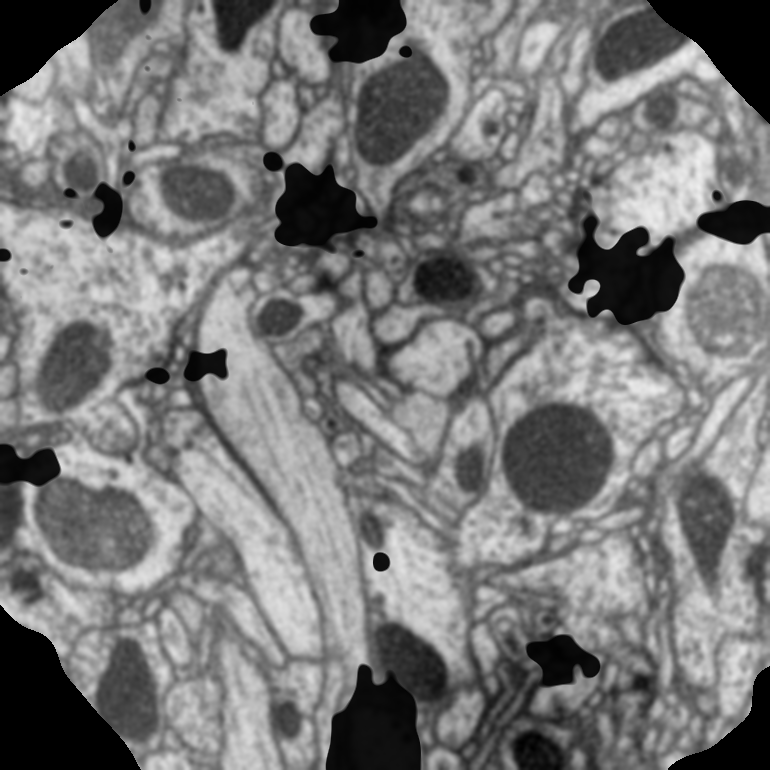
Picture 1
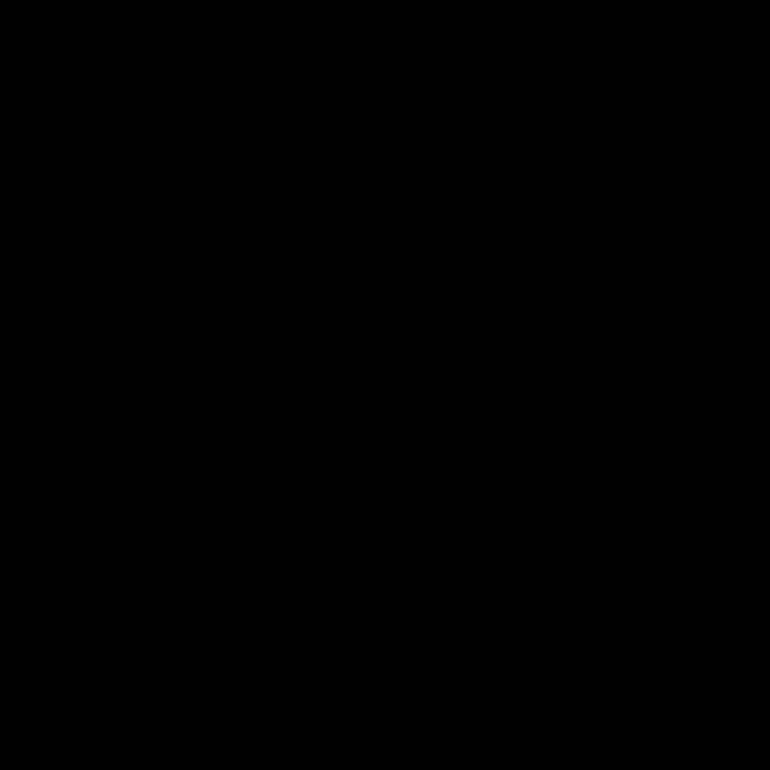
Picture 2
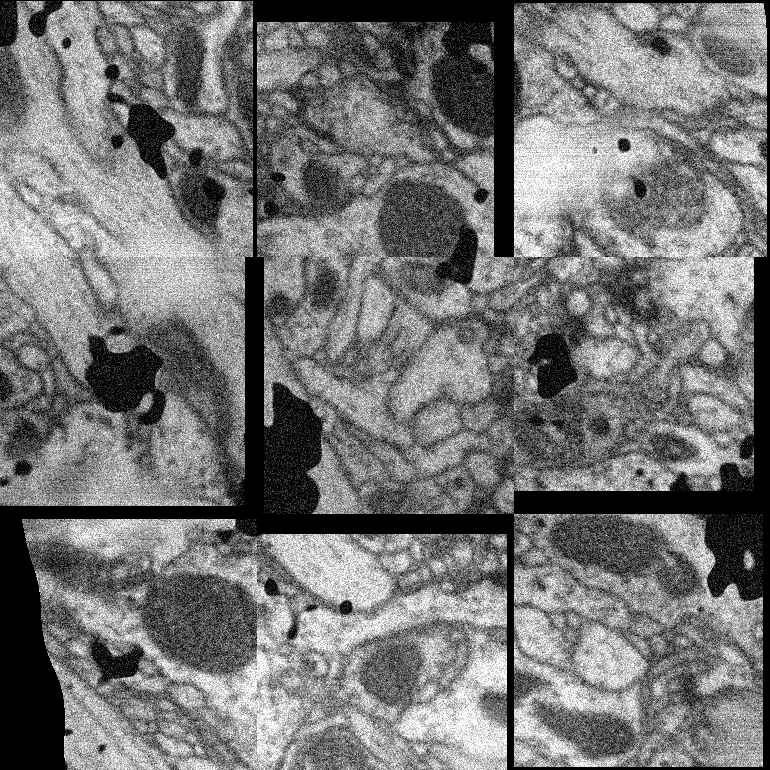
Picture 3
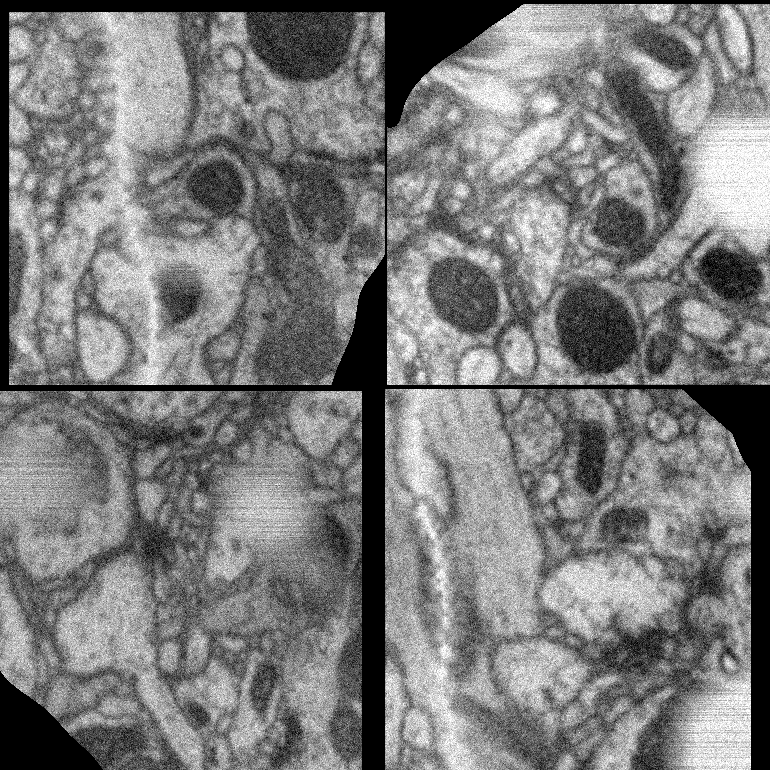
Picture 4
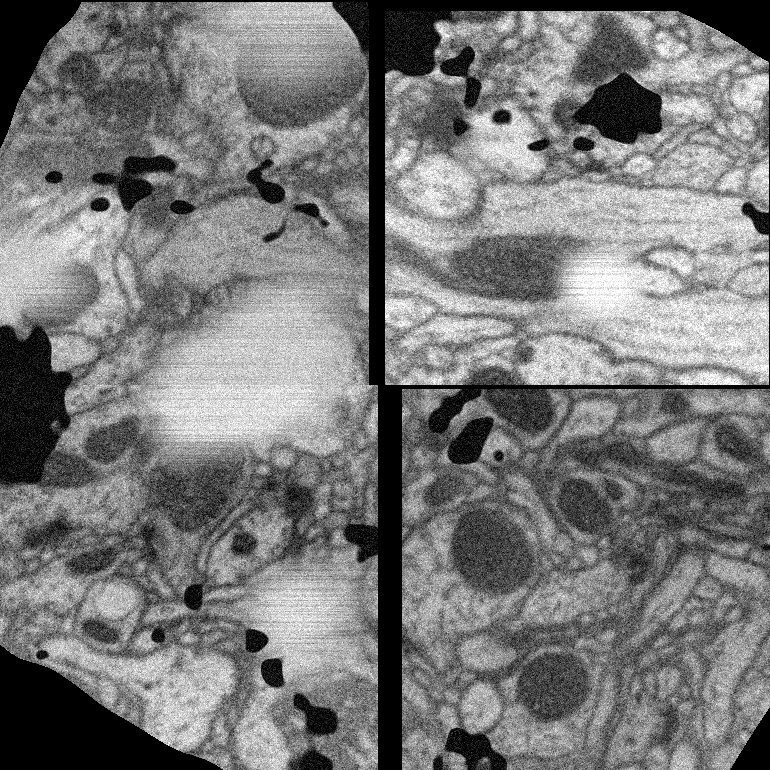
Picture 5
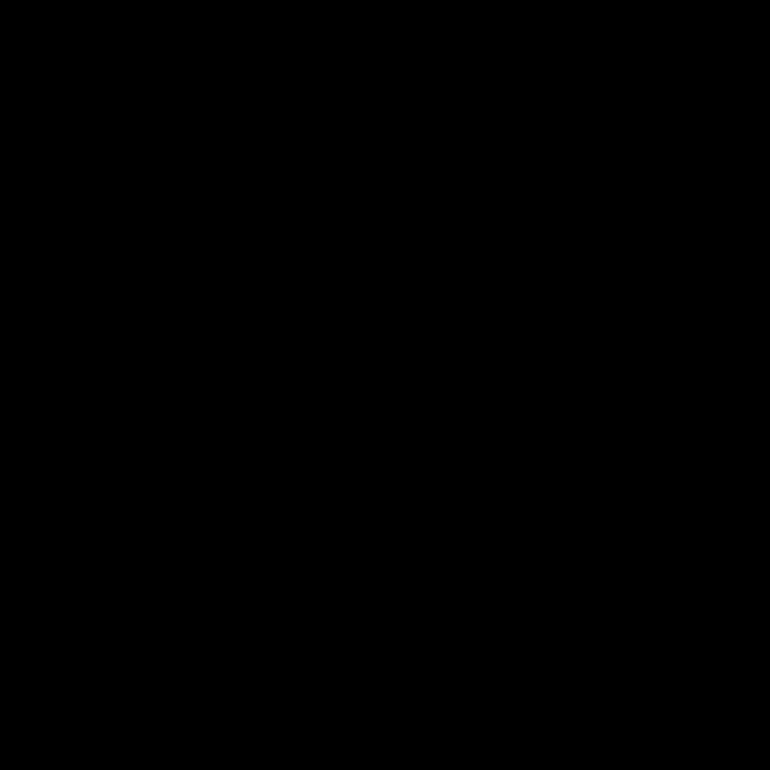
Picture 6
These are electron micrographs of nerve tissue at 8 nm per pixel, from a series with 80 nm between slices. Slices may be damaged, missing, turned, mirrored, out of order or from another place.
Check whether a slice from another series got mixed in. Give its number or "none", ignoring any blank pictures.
none

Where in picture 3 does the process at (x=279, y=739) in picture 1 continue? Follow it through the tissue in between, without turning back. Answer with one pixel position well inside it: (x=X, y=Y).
(x=79, y=228)

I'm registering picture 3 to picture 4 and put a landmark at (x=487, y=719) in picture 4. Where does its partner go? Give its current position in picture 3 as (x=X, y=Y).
(x=236, y=451)

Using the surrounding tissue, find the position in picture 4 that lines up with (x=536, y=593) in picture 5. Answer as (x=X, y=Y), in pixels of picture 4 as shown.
(x=552, y=296)

